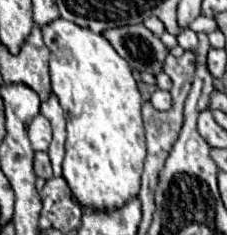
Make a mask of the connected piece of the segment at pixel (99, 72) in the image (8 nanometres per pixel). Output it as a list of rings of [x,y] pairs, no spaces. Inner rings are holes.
[[[64,18],[52,20],[42,26],[42,36],[50,48],[50,84],[52,92],[58,96],[58,102],[66,118],[66,158],[64,158],[64,178],[76,200],[86,208],[118,208],[126,204],[140,190],[140,174],[146,156],[144,144],[144,126],[140,116],[142,96],[138,92],[136,80],[130,72],[128,62],[118,56],[112,44],[90,28],[82,28]]]

